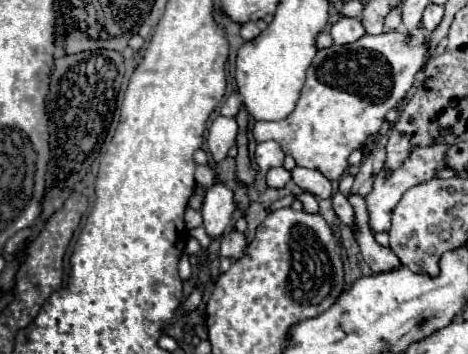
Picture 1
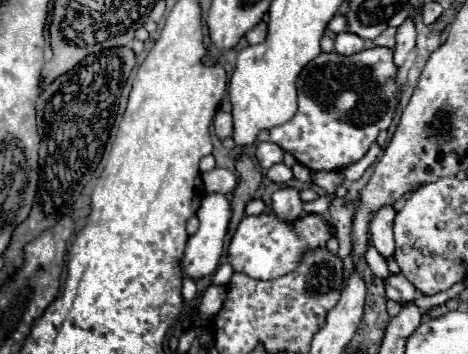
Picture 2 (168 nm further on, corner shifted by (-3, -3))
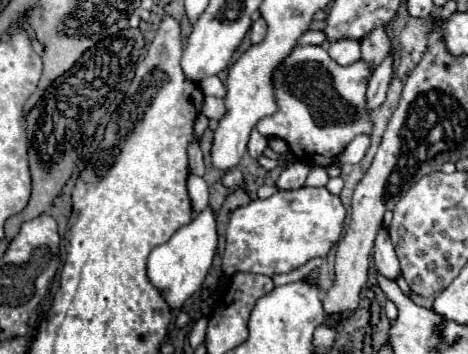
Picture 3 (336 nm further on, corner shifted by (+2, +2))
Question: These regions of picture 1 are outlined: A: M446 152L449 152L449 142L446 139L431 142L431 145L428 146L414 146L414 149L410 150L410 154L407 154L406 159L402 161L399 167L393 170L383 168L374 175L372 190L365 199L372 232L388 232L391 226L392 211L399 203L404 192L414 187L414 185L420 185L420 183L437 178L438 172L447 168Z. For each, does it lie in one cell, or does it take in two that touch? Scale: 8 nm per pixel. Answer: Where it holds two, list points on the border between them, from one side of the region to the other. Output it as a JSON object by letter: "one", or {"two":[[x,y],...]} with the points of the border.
{"A":"one"}

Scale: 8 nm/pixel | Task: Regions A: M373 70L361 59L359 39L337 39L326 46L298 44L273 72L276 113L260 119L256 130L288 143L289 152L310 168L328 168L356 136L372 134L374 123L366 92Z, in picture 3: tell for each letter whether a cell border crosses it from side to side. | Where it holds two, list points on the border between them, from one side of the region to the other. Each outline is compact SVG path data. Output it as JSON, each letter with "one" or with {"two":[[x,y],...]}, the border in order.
{"A":{"two":[[326,46],[327,53],[340,64],[347,65],[360,59]]}}

